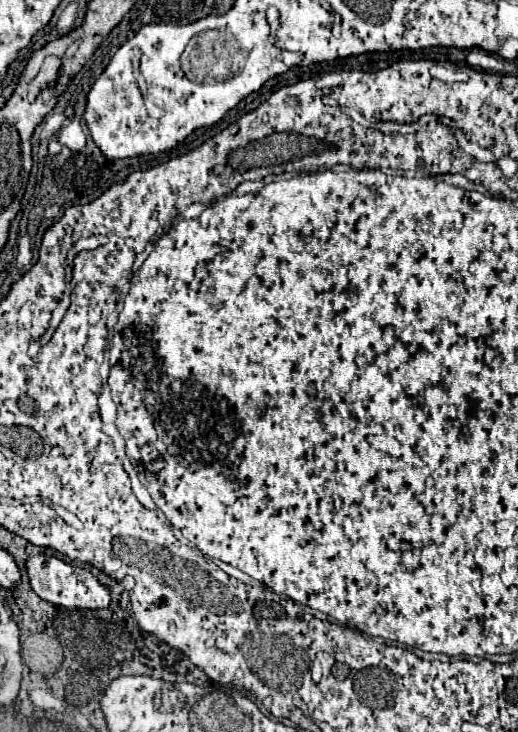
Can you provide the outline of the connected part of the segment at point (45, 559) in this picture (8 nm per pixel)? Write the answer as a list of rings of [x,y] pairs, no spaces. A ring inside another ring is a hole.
[[[33,556],[27,560],[27,574],[31,580],[33,590],[37,592],[39,598],[55,604],[55,606],[65,606],[65,608],[89,608],[89,610],[101,610],[107,608],[111,602],[111,594],[109,588],[105,584],[101,584],[89,570],[79,568],[79,566],[71,566],[55,556]]]

